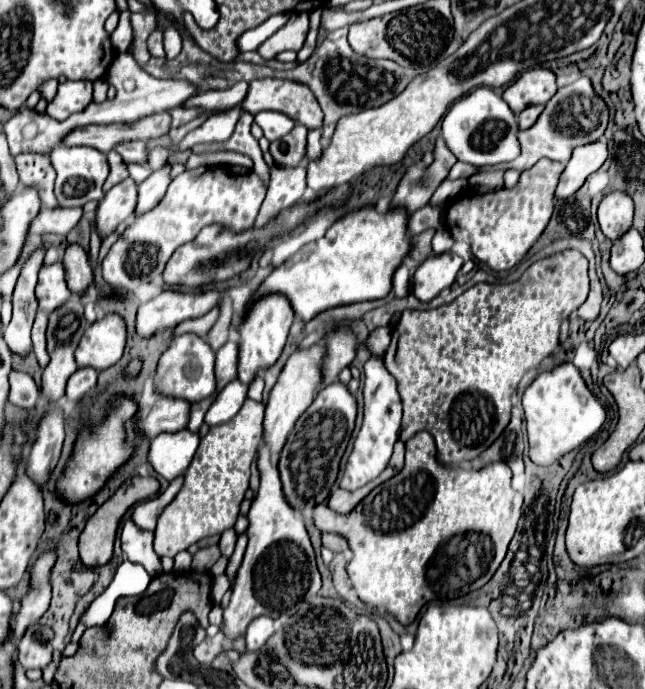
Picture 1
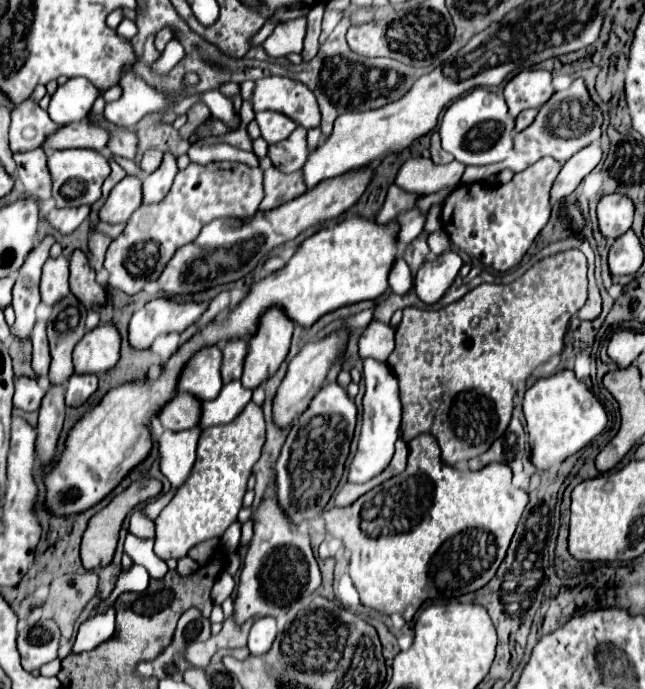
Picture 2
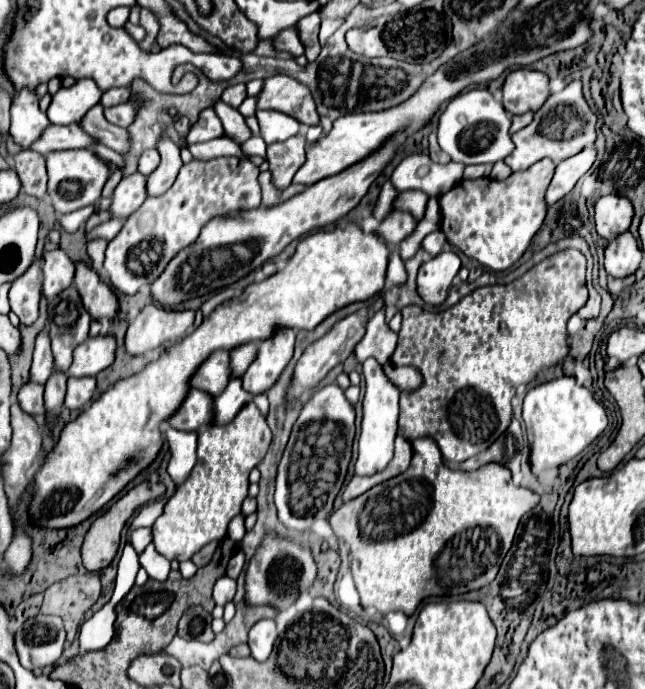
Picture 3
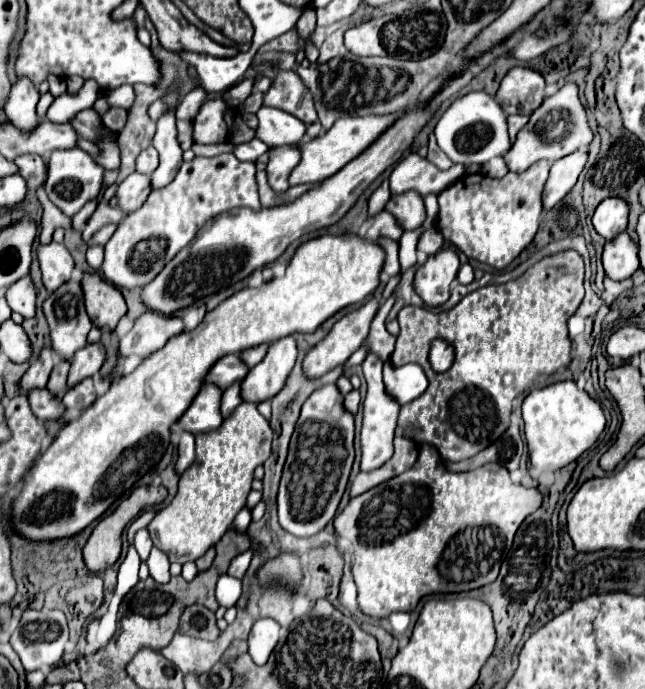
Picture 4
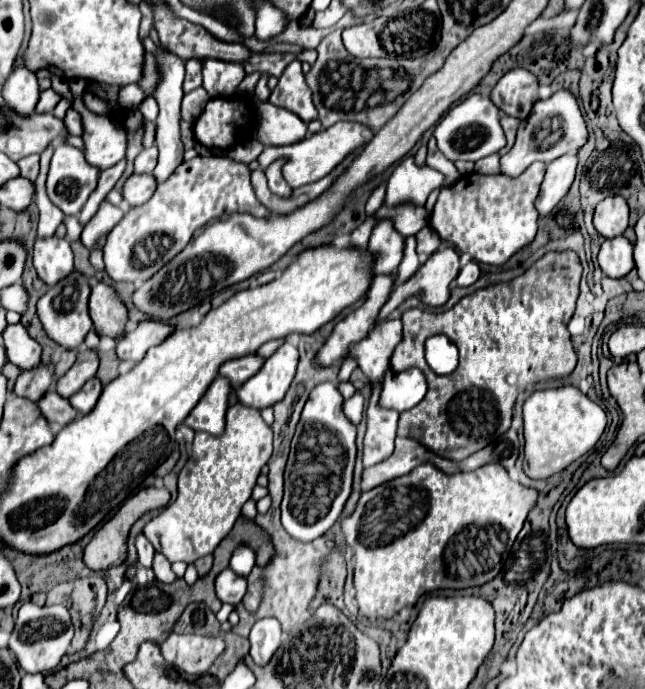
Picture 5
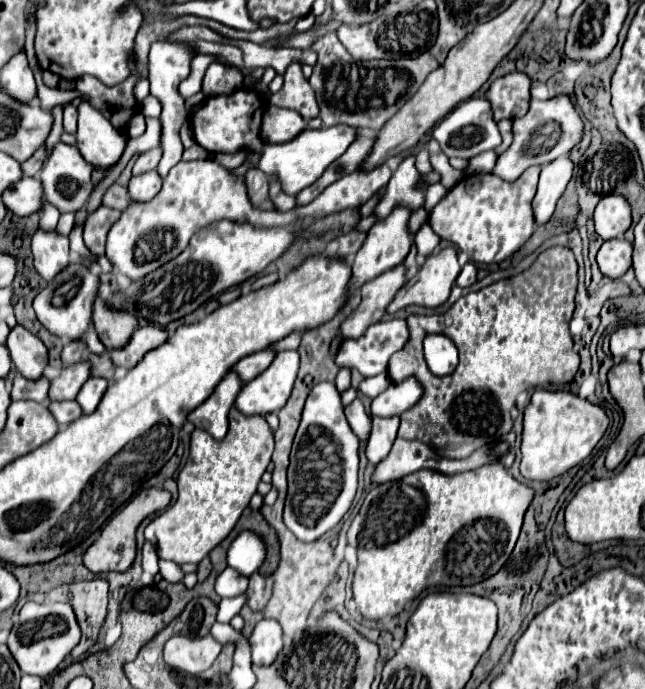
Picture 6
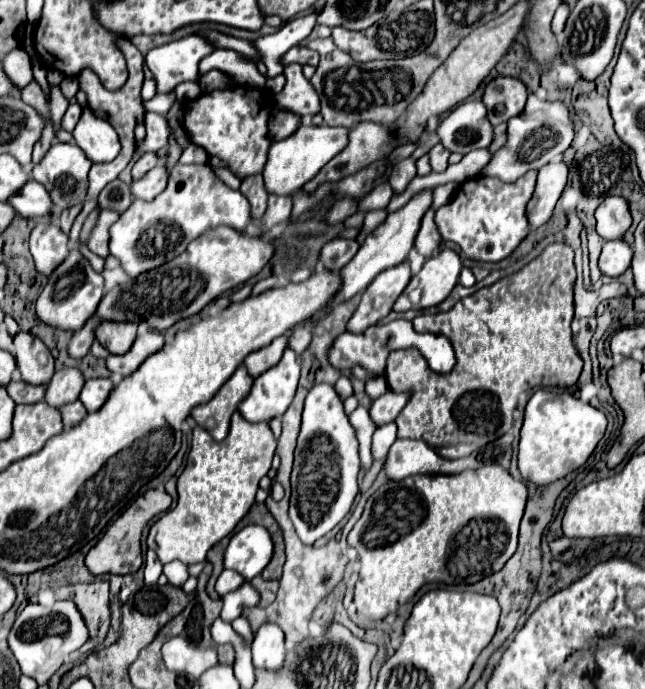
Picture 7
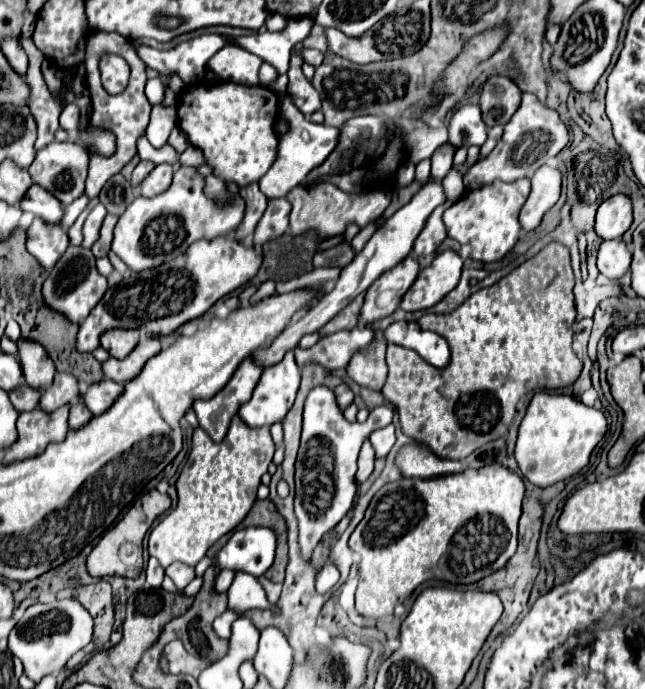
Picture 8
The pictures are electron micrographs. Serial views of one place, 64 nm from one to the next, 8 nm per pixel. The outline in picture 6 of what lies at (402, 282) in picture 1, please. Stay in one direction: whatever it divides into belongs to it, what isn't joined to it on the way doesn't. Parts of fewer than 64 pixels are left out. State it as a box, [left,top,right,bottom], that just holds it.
[350,208,412,290]

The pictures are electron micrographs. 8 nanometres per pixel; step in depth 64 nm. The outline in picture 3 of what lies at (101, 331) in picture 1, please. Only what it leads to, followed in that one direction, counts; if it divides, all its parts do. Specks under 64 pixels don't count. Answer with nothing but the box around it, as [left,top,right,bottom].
[68,334,116,376]

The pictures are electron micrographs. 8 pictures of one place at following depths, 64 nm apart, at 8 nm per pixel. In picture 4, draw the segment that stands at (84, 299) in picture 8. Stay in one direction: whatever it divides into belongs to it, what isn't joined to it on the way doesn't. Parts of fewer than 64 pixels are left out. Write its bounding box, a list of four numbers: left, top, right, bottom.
[44,282,92,360]

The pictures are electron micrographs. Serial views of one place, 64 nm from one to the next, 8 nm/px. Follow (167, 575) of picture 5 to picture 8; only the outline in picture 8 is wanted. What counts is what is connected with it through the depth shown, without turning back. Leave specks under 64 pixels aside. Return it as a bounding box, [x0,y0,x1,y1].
[166,564,194,590]

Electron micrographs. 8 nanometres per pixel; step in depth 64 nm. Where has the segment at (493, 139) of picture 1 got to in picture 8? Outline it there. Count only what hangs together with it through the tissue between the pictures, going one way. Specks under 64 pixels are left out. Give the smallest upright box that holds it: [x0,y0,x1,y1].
[448,104,486,148]

